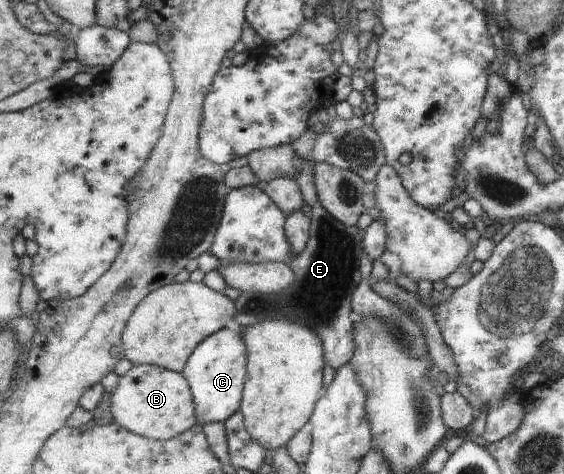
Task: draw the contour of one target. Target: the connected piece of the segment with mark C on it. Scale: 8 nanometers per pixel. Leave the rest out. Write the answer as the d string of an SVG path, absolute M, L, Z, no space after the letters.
M224 329L210 335L192 353L184 369L183 377L190 385L195 401L196 421L200 425L226 423L241 411L244 383L247 382L248 349L241 331Z

